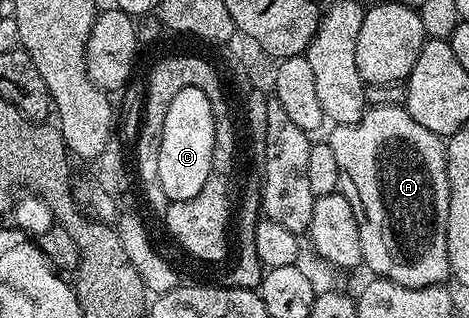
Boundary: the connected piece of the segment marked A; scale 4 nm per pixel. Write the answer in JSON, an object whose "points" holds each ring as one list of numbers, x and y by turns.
{"points":[[378,105,369,108,357,125,338,125,326,137,327,144,334,151,334,160,338,162,340,176,339,192,354,207,354,215,358,223,358,239,362,243,363,264,373,269,377,278,392,281,407,289,425,289,431,285,447,282,450,277,448,267,448,151,445,138,439,137,434,131,426,131,422,123,418,123,408,114,407,108,399,105]]}

